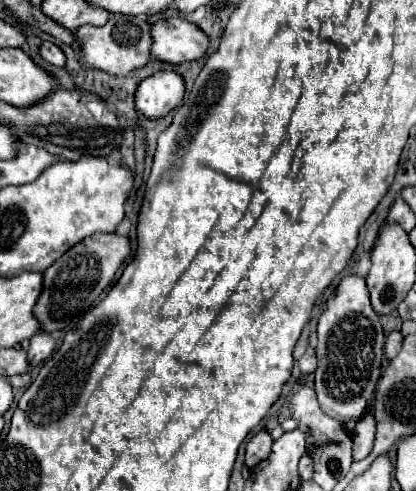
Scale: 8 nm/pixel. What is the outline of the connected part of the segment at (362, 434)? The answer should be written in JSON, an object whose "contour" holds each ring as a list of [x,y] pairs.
{"contour":[[[367,412],[355,426],[353,430],[353,460],[365,458],[371,448],[373,448],[373,438],[375,438],[375,420],[371,412]]]}

